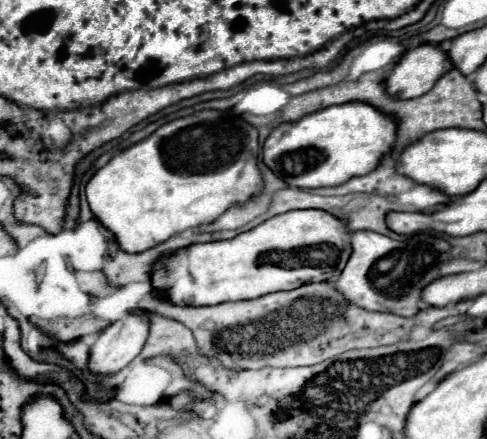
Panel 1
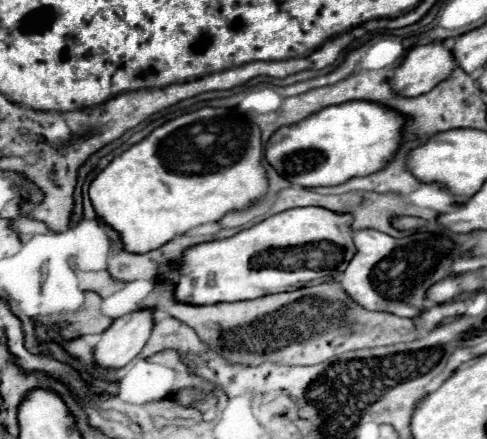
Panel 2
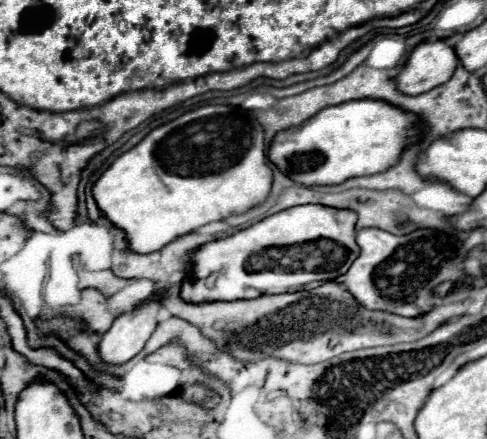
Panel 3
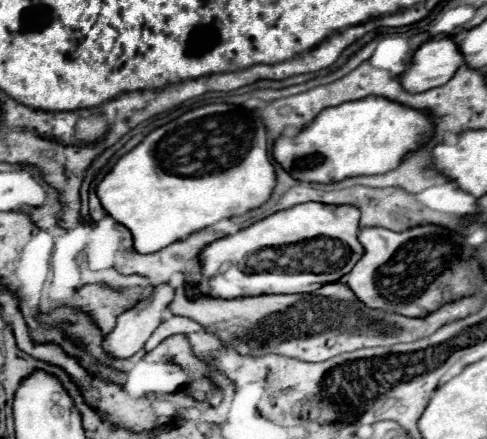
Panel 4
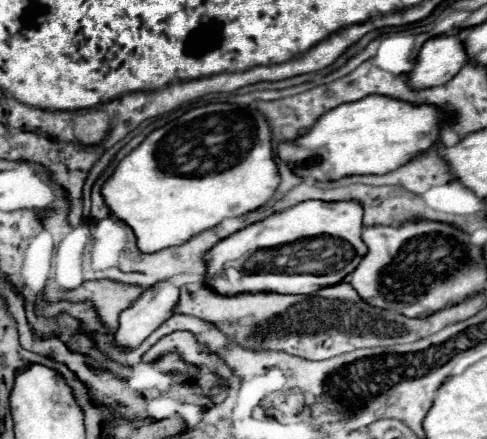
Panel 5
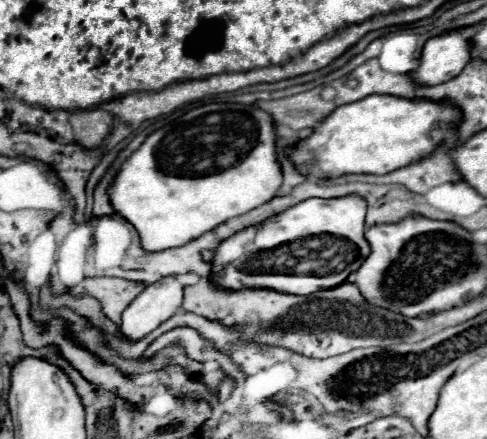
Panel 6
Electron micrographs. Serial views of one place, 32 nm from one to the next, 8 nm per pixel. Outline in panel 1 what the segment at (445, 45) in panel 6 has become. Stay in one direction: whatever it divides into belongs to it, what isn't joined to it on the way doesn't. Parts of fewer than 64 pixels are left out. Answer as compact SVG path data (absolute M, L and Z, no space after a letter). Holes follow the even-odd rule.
M422 44L402 54L388 74L384 86L392 98L418 98L426 94L448 70L450 68L448 60L444 60L444 50L438 46L432 48L432 44Z

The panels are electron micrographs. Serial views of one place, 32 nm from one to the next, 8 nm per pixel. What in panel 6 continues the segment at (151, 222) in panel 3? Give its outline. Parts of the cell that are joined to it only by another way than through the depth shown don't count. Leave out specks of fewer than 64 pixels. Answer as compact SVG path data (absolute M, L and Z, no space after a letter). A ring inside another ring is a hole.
M212 102L212 104L204 104L204 106L196 106L192 110L188 110L186 114L182 114L176 122L152 132L138 150L134 150L122 164L122 168L118 170L118 174L114 176L112 184L108 186L108 198L110 198L110 206L114 208L114 212L118 216L122 216L124 220L128 220L138 236L140 236L140 246L146 252L158 252L158 250L166 250L166 248L176 248L176 246L184 246L190 240L202 236L204 232L214 230L218 224L242 216L254 208L258 208L260 204L266 204L268 200L272 200L278 192L282 184L282 172L280 172L280 164L278 164L278 156L276 156L276 146L274 146L274 126L272 126L272 118L256 108L256 106L242 106L242 104L220 104L220 102Z

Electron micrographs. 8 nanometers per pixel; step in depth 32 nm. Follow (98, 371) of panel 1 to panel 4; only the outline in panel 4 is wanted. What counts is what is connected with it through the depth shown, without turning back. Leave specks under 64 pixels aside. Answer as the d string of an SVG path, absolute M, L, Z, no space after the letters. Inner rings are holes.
M160 284L152 294L140 300L134 308L122 312L110 334L104 336L102 348L110 358L130 358L152 336L162 320L164 308L172 302L174 290L170 284Z

